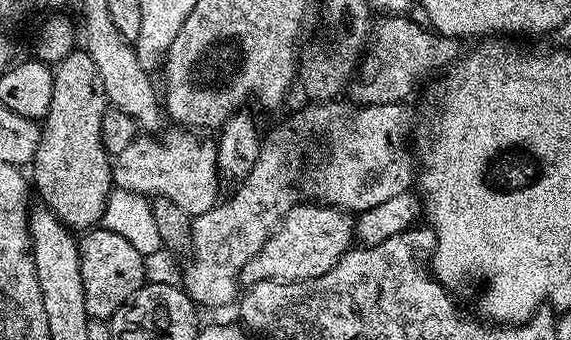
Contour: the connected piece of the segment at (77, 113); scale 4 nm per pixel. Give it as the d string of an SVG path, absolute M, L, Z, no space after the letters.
M83 48L72 50L69 56L65 56L54 67L53 100L49 104L46 118L42 119L35 160L29 166L29 178L33 183L34 193L36 190L43 201L40 203L51 210L53 216L57 216L57 220L61 220L61 224L65 224L72 232L86 232L100 225L107 197L113 189L112 159L101 144L101 120L108 109L107 93L101 84L101 76L97 73L97 64L93 64L93 56L89 56Z

